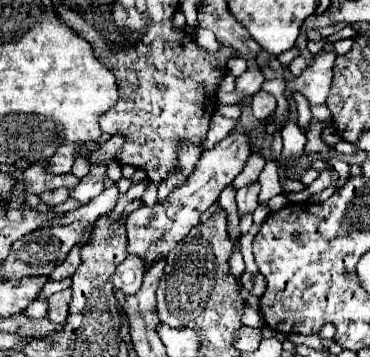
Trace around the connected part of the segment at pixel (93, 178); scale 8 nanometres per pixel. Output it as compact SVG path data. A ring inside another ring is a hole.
M93 162L89 174L85 178L81 178L77 188L71 190L71 196L81 200L81 204L87 204L89 200L93 200L95 196L99 196L103 192L105 176L107 176L107 162Z

